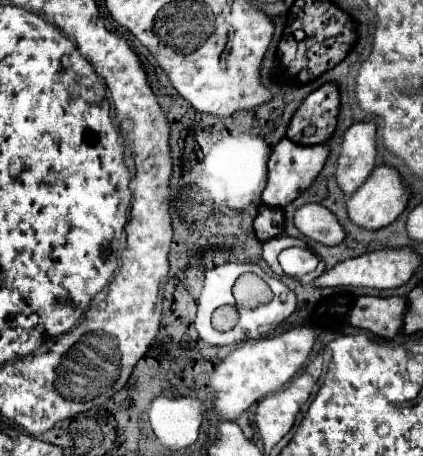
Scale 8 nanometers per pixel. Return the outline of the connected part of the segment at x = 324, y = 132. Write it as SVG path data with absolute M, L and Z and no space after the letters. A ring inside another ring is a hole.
M323 84L321 88L311 92L301 104L301 108L295 112L287 128L287 138L307 146L327 142L335 132L339 106L339 84Z

